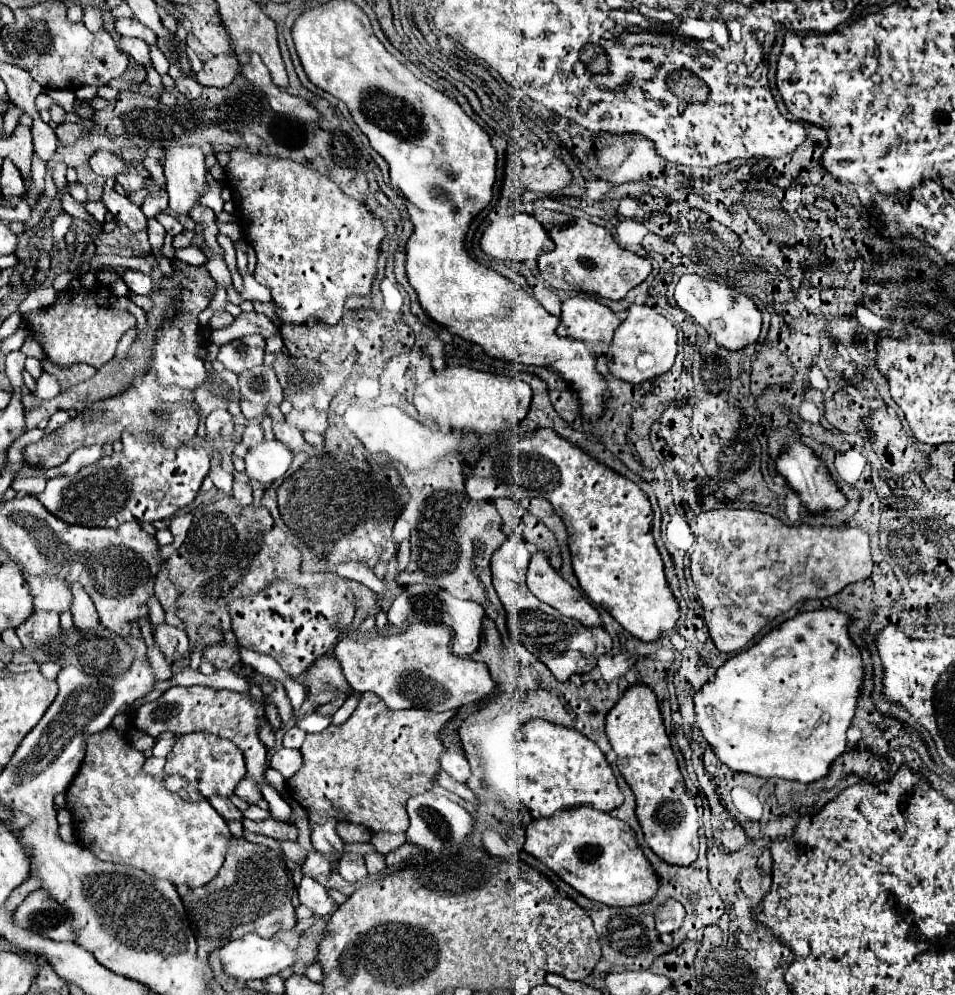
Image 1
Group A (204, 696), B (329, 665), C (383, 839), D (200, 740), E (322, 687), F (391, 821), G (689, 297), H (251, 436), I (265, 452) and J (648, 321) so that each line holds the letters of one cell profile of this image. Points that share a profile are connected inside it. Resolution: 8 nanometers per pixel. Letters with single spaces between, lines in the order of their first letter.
A
B E
C
D
F
G
H
I
J

